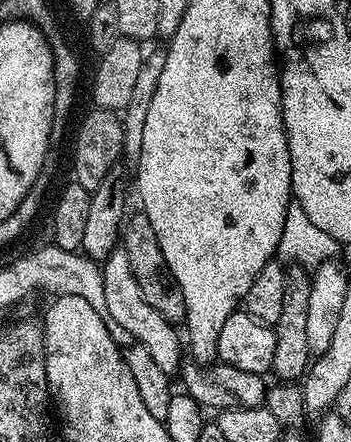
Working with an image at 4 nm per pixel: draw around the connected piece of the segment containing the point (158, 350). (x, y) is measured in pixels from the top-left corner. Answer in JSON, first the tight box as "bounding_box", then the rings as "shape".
{"bounding_box":[100,247,183,375],"shape":[[[121,247],[114,249],[112,255],[108,255],[108,259],[101,262],[100,266],[103,275],[105,306],[108,307],[112,319],[116,319],[116,323],[120,323],[124,331],[132,335],[135,343],[148,347],[152,360],[159,365],[160,371],[171,375],[177,374],[183,364],[183,338],[179,330],[171,325],[168,319],[164,319],[164,315],[156,311],[156,307],[148,307],[148,303],[140,295],[140,287],[132,275],[132,263],[128,263],[126,252]]]}

